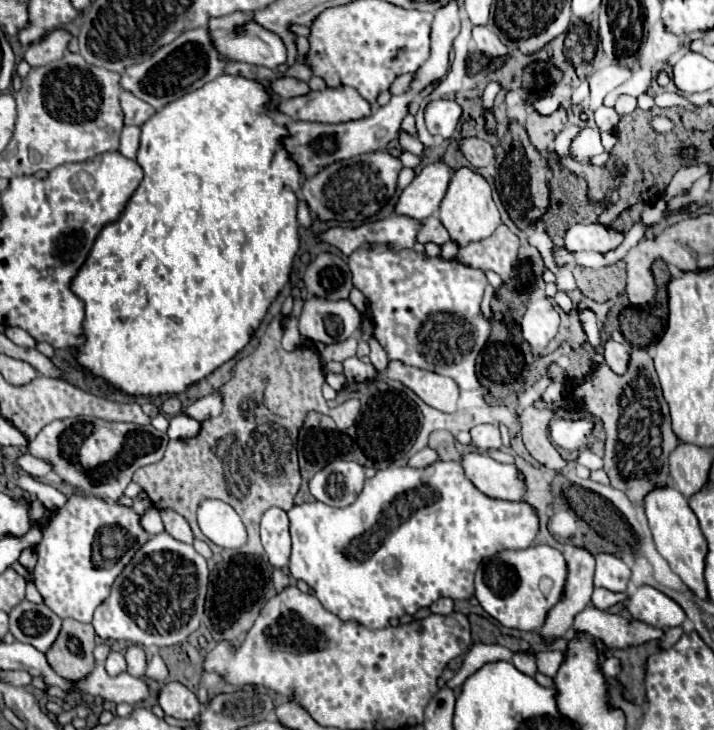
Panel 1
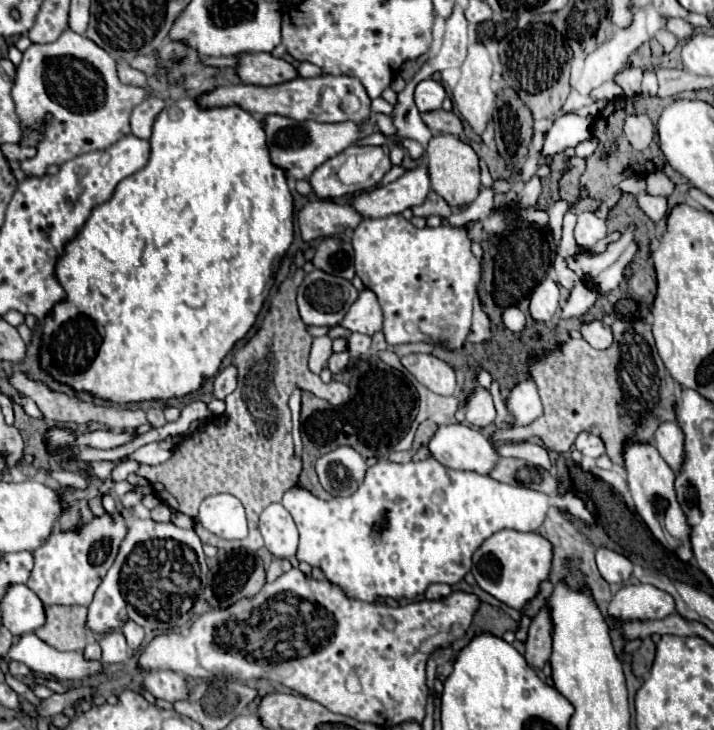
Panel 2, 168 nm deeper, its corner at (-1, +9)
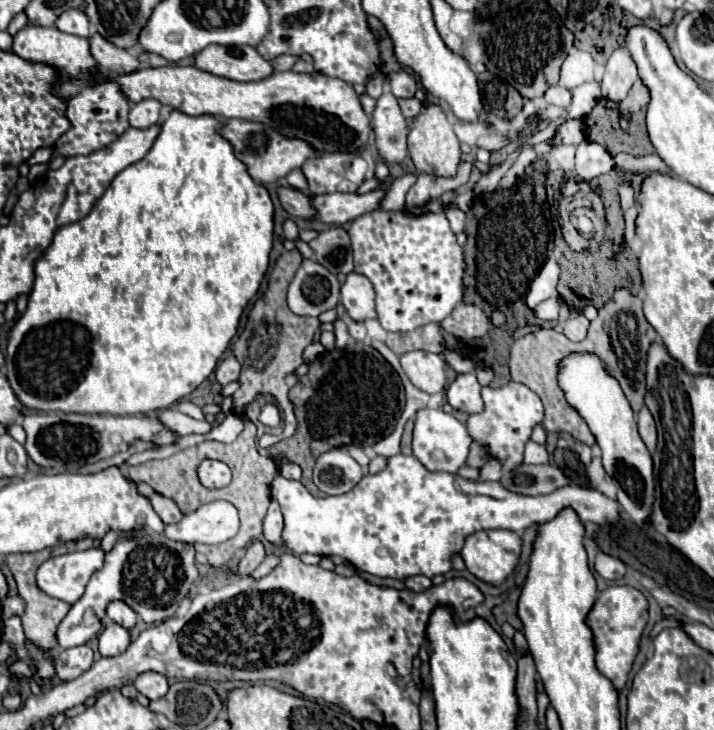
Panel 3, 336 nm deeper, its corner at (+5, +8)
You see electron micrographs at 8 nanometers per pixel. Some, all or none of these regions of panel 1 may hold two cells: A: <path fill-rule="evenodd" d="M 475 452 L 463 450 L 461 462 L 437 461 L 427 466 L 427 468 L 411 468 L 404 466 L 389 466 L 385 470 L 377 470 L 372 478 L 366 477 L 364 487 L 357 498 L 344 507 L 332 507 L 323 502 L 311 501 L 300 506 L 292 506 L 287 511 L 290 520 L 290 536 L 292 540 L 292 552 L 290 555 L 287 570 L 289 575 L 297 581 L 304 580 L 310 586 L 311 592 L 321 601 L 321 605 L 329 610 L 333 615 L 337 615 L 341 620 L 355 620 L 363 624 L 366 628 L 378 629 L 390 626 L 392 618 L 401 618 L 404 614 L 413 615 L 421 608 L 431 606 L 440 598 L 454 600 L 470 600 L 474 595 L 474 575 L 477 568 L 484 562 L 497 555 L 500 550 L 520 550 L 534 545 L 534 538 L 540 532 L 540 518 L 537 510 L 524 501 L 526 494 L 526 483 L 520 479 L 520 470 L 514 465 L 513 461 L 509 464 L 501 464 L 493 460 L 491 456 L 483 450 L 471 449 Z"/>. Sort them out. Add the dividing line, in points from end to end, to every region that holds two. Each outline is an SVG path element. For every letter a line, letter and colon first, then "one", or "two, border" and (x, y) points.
A: two, border (460, 463), (459, 465), (464, 475), (487, 495), (493, 498), (523, 501)

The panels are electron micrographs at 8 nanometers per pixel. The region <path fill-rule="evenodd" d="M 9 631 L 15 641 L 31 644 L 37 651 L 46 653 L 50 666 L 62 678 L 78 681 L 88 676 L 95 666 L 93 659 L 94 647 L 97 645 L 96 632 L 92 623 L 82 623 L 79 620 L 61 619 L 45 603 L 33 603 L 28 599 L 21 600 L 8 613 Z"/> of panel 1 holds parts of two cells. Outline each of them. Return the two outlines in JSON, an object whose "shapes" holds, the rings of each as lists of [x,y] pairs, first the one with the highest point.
{"shapes":[[[[21,600],[8,613],[9,631],[15,641],[31,644],[37,651],[46,653],[61,631],[62,619],[45,606]]],[[[64,618],[61,631],[46,652],[46,658],[62,678],[78,681],[88,676],[96,664],[93,652],[97,642],[92,623]]]]}

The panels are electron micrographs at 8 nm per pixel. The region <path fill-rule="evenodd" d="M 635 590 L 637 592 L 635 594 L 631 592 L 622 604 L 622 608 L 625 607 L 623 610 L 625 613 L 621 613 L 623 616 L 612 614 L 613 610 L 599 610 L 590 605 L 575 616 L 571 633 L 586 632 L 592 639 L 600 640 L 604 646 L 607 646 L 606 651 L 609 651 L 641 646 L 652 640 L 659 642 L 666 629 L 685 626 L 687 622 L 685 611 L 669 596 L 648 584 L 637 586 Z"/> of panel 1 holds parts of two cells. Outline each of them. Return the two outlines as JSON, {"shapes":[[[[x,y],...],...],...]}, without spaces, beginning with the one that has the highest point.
{"shapes":[[[[648,584],[637,586],[635,590],[637,592],[631,592],[622,604],[622,608],[625,607],[623,612],[630,618],[663,631],[675,626],[685,626],[685,611],[669,596]]],[[[590,605],[574,618],[571,633],[586,632],[594,640],[600,640],[606,651],[623,650],[641,646],[649,641],[660,641],[664,631],[633,620],[627,614],[612,614],[613,610],[599,610]]]]}

